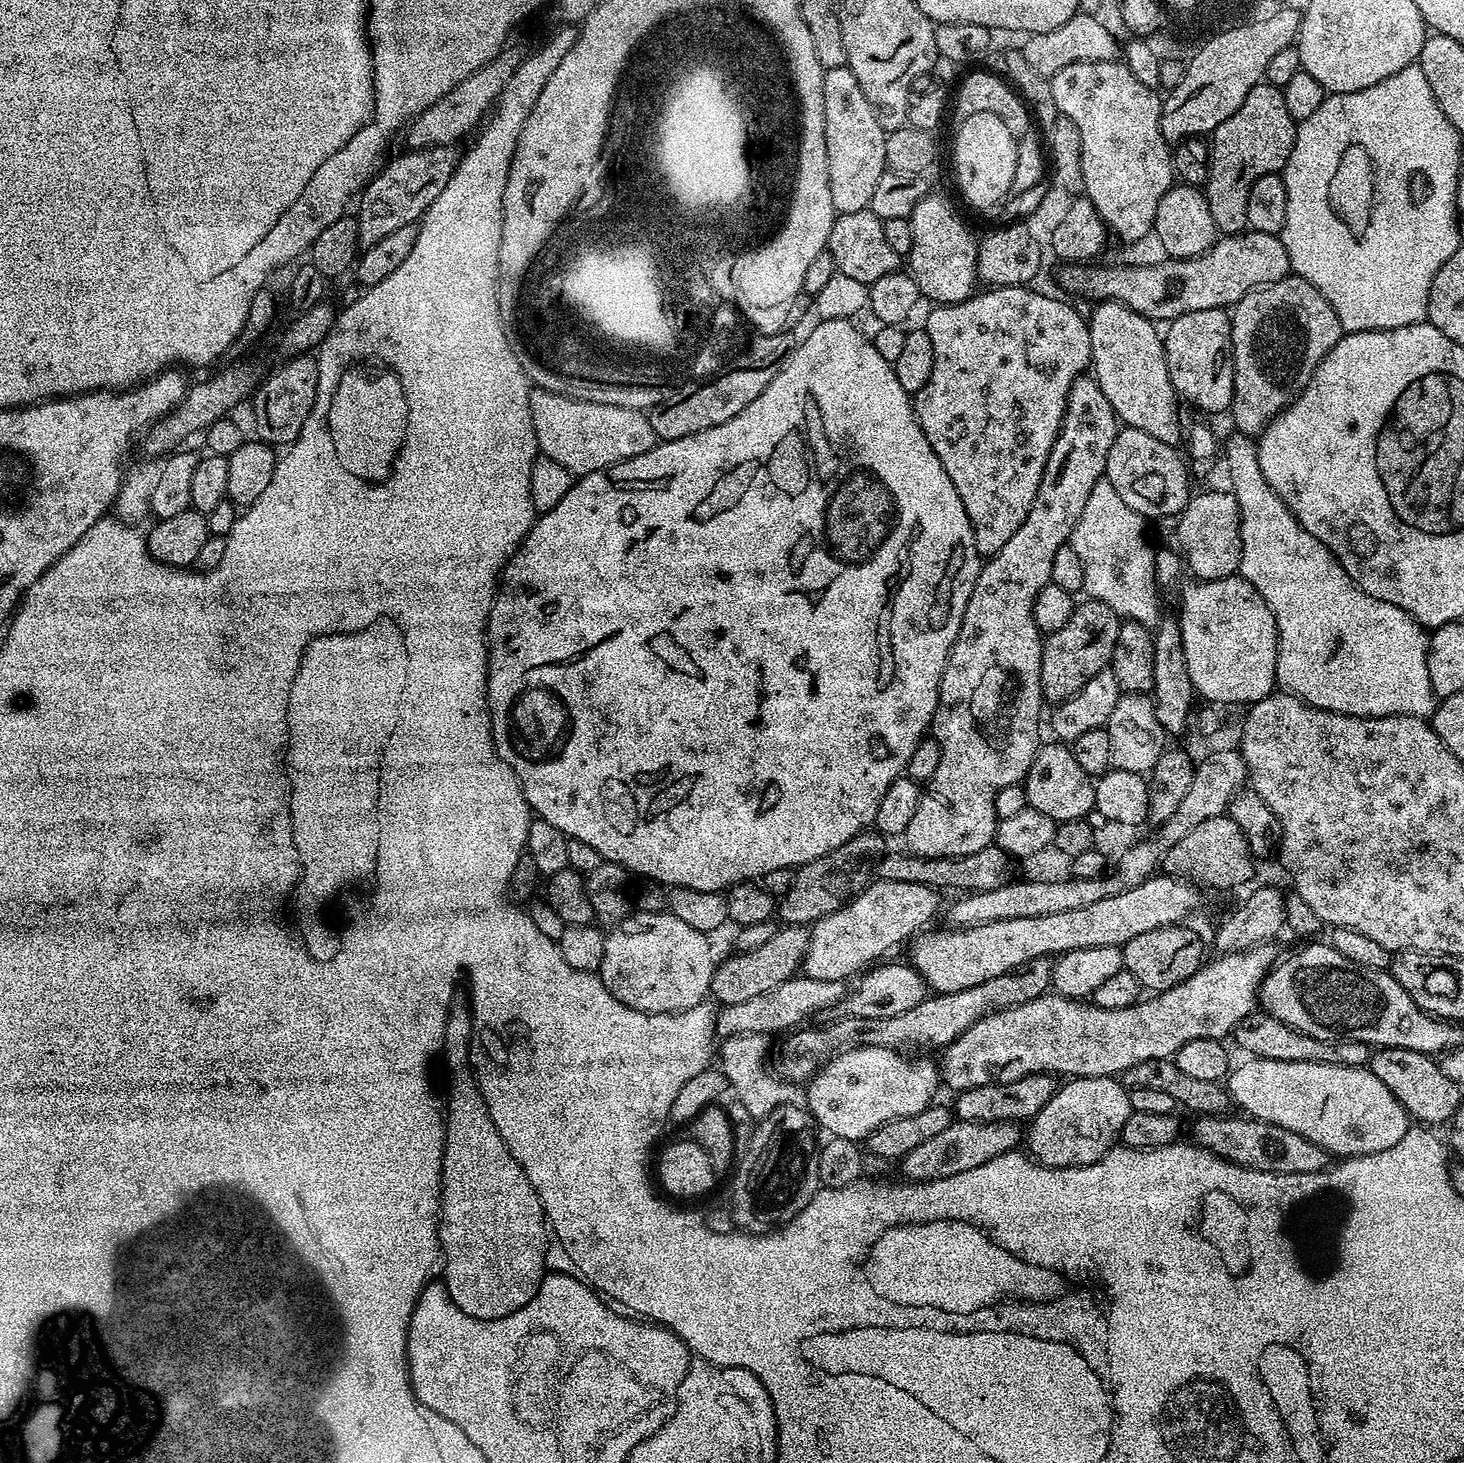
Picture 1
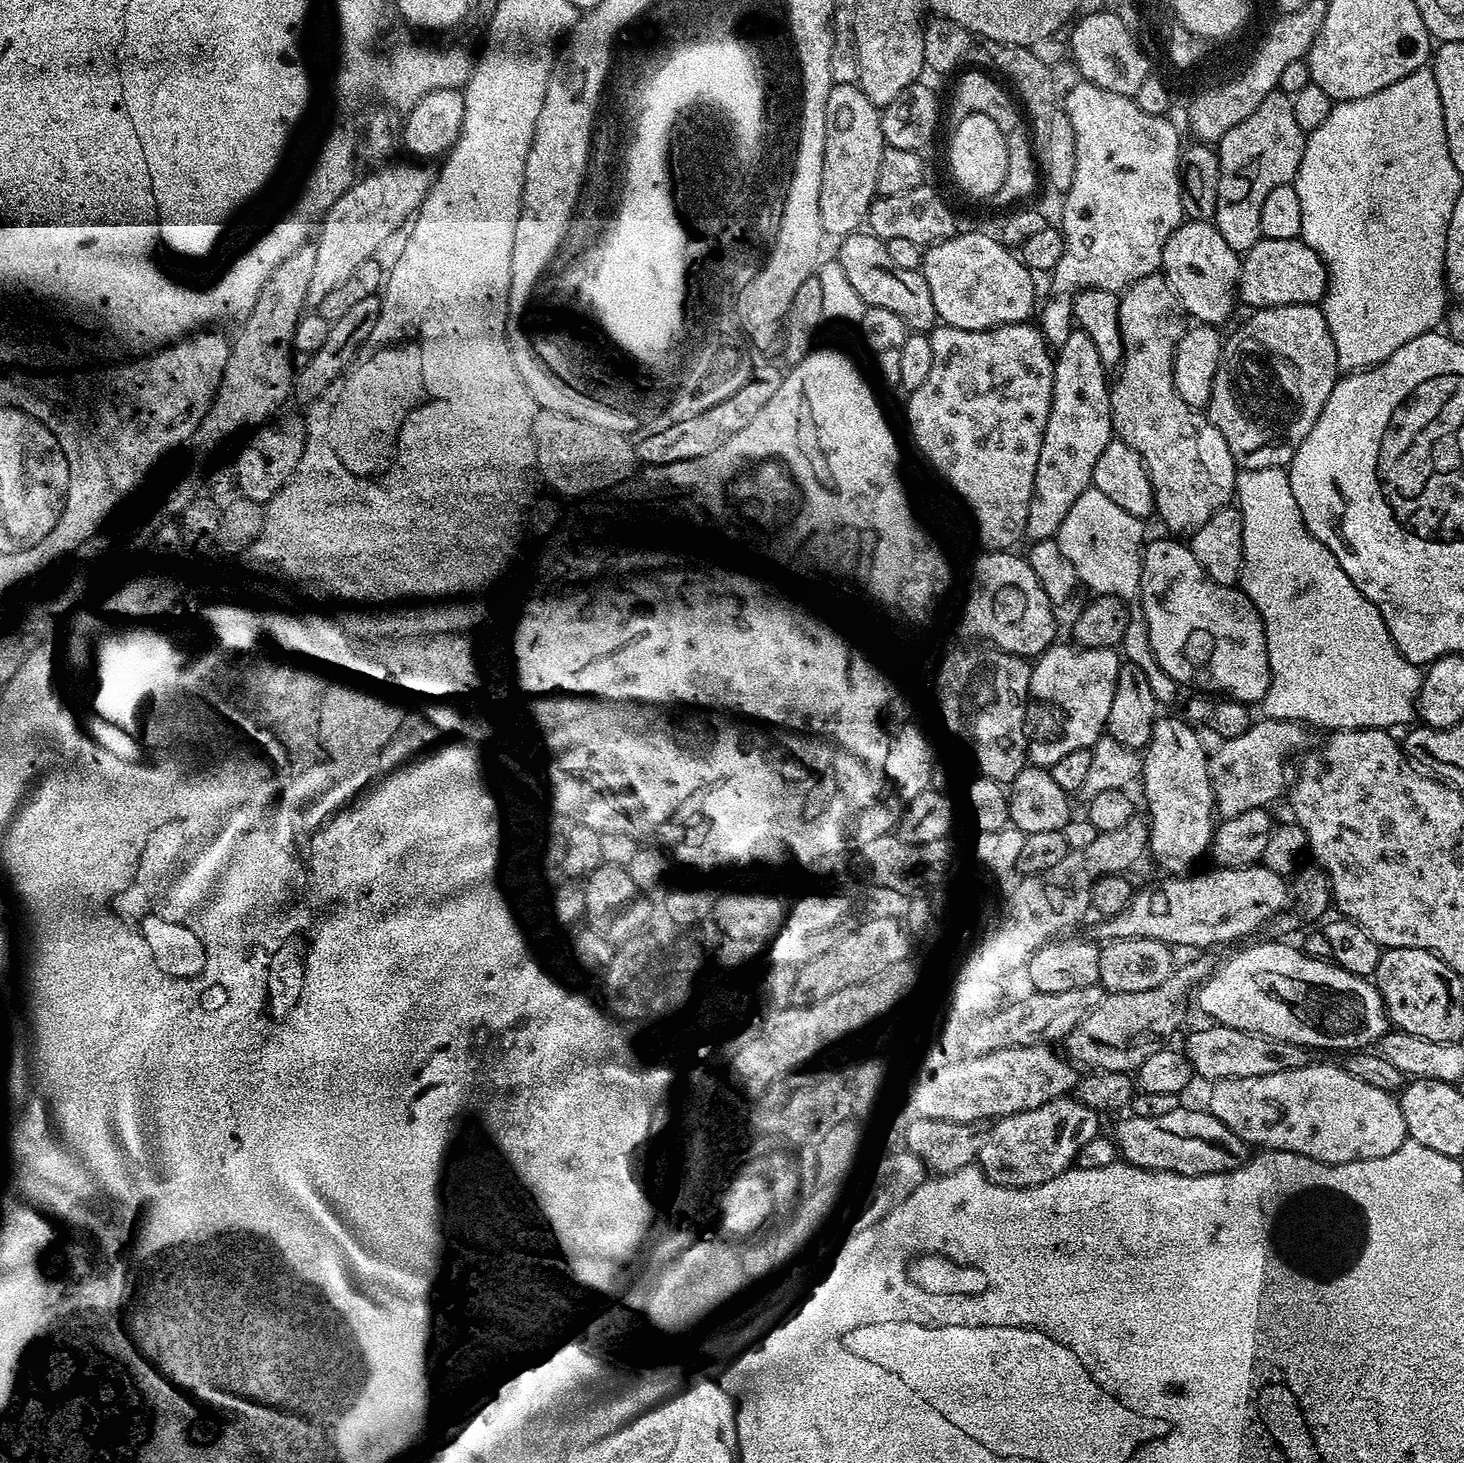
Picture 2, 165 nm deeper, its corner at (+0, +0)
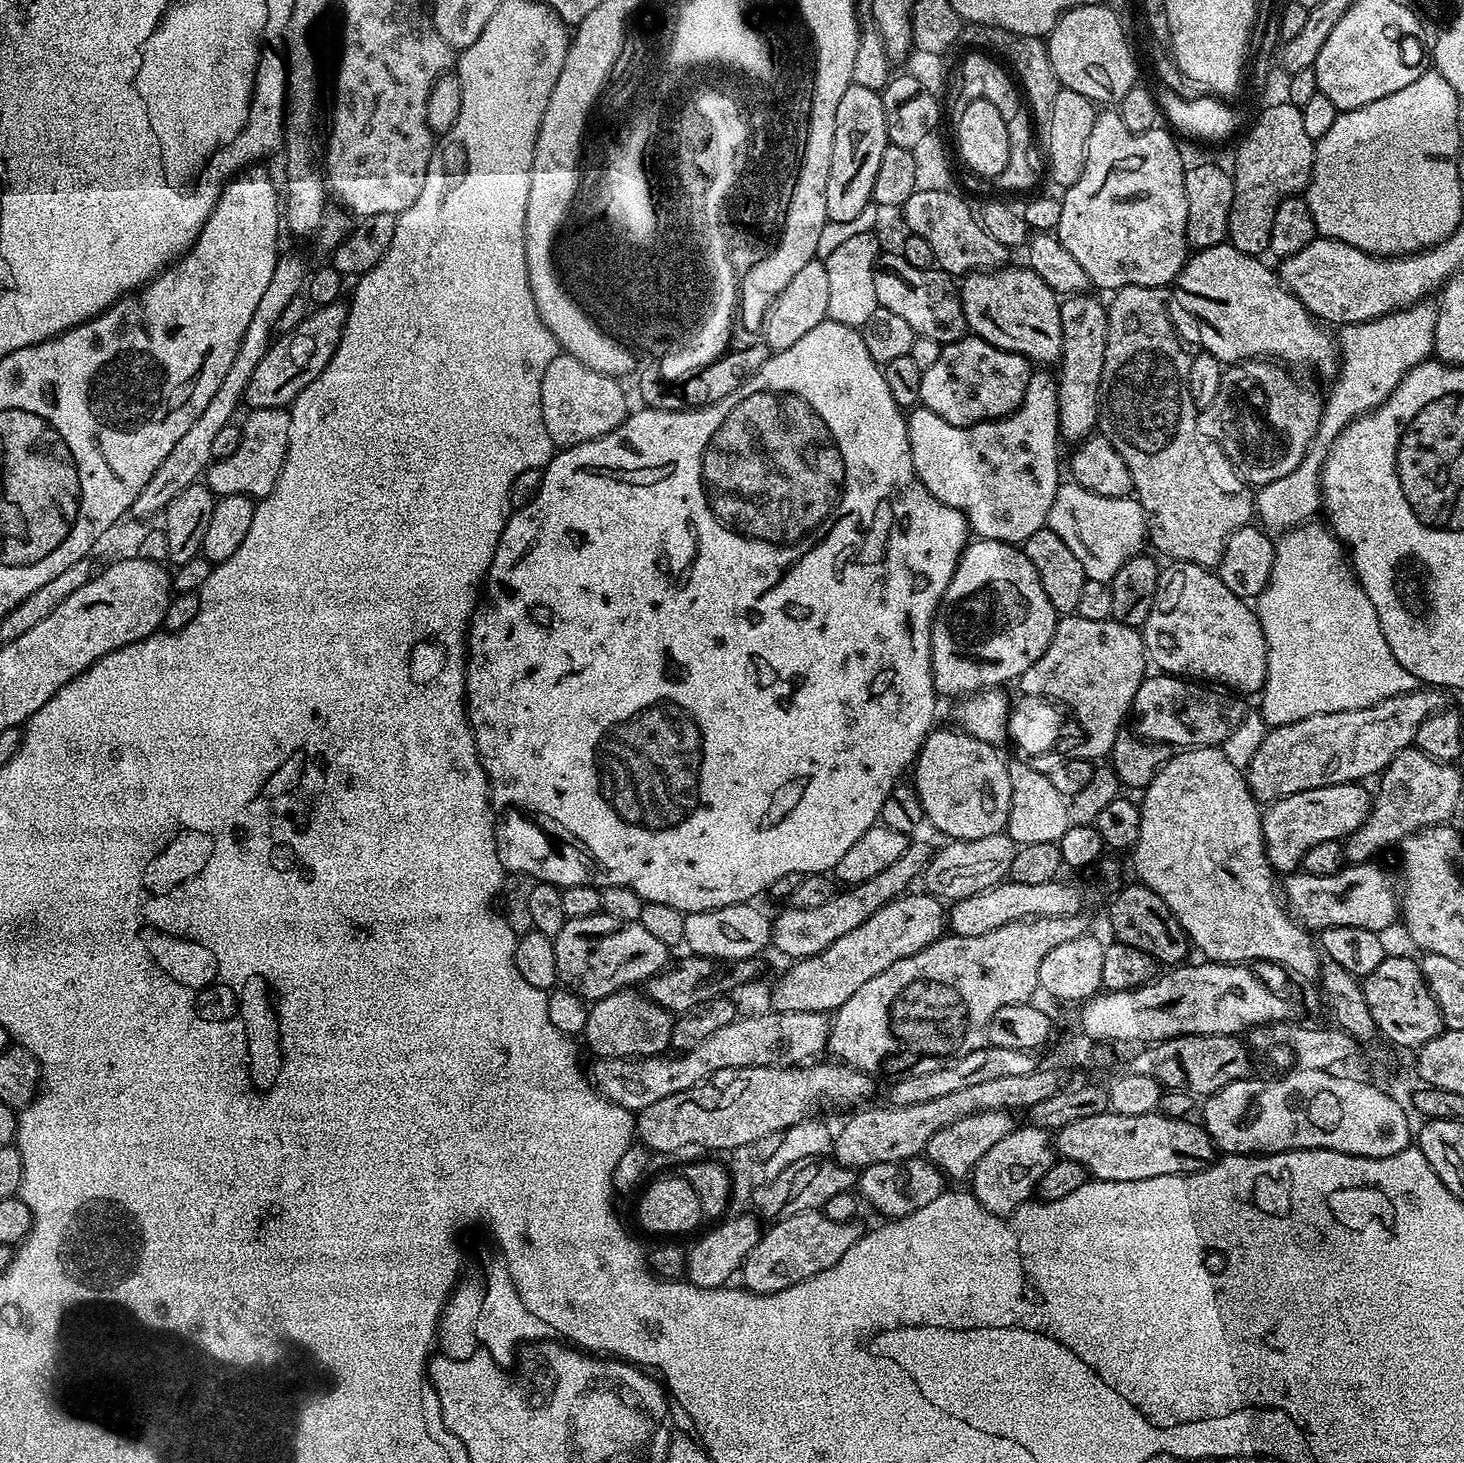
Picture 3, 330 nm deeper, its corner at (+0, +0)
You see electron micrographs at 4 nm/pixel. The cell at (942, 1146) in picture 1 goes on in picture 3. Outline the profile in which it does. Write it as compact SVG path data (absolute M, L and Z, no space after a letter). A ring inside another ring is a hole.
M823 1211L799 1212L785 1220L775 1221L772 1228L763 1233L754 1250L744 1260L742 1269L743 1287L758 1296L774 1294L778 1290L786 1290L798 1282L806 1282L806 1278L814 1278L814 1274L822 1274L822 1270L830 1270L854 1242L862 1235L858 1223L848 1221L831 1221Z

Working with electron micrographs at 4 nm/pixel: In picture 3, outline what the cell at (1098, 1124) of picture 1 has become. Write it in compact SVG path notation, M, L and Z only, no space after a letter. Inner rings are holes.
M1013 1127L1002 1142L990 1146L970 1173L970 1191L986 1211L995 1216L1011 1216L1021 1204L1031 1201L1043 1175L1054 1161L1054 1140L1043 1128Z

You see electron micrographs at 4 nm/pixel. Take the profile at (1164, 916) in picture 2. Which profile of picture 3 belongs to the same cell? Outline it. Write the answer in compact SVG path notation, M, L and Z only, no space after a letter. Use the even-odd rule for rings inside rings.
M1348 864L1334 874L1310 874L1297 870L1285 875L1282 880L1282 899L1289 912L1309 930L1325 928L1361 928L1371 932L1387 933L1386 930L1398 920L1398 892L1392 889L1392 880L1376 865Z

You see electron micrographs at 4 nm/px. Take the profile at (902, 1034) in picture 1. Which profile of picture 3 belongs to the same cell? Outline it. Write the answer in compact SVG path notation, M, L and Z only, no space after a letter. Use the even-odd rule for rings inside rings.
M808 1062L803 1066L773 1066L771 1068L767 1068L766 1066L754 1066L753 1068L718 1070L713 1076L702 1081L702 1083L690 1086L686 1090L682 1090L670 1098L662 1098L658 1102L654 1102L654 1106L646 1106L641 1112L635 1113L635 1135L638 1137L639 1143L643 1144L644 1147L648 1149L649 1153L652 1154L656 1154L656 1152L680 1152L683 1148L690 1147L691 1144L701 1144L704 1148L721 1148L721 1150L737 1148L738 1146L756 1146L759 1145L761 1140L766 1139L768 1136L775 1136L783 1133L785 1129L815 1117L817 1115L815 1112L820 1112L823 1108L848 1108L847 1110L852 1110L857 1106L863 1105L865 1102L871 1101L868 1099L872 1096L872 1084L874 1084L874 1080L868 1073L860 1072L858 1069L850 1067L848 1064L839 1062L831 1062L832 1064L816 1063L820 1062Z

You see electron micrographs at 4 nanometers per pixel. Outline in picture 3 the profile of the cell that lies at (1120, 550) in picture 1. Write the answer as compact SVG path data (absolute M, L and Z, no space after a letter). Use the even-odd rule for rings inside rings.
M1075 482L1061 483L1060 489L1054 494L1054 506L1050 506L1050 514L1048 515L1047 527L1054 530L1054 534L1058 534L1058 538L1062 538L1062 542L1066 542L1066 546L1070 546L1070 550L1075 556L1078 557L1078 562L1082 562L1082 570L1085 577L1089 581L1092 580L1096 584L1107 585L1114 578L1114 574L1118 574L1118 570L1122 570L1122 566L1126 566L1126 562L1132 556L1141 555L1143 544L1146 544L1146 521L1144 519L1144 508L1141 506L1140 501L1128 496L1119 496L1118 498L1106 498L1102 494L1094 494L1090 490L1086 490L1082 485Z

